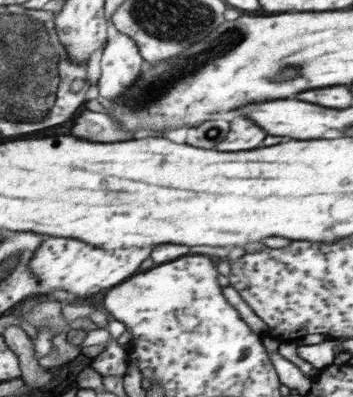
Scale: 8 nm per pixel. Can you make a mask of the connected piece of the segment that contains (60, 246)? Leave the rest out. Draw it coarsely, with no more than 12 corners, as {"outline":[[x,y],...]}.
{"outline":[[50,236],[28,268],[39,298],[71,299],[138,273],[154,247],[106,250]]}

